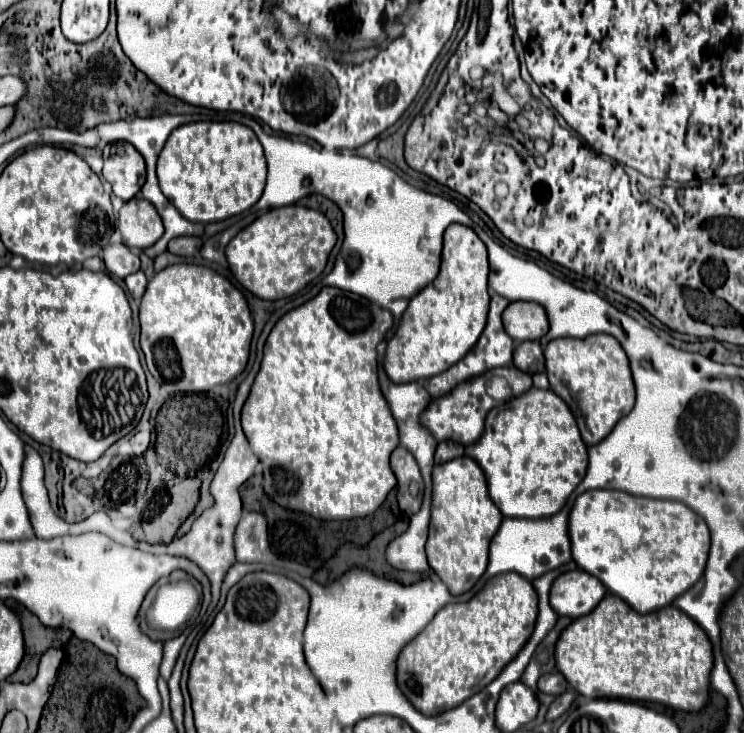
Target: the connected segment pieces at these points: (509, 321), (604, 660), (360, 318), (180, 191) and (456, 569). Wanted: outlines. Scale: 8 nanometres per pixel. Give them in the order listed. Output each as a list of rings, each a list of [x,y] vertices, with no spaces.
[[[510,302],[502,314],[502,324],[514,342],[540,340],[548,332],[546,310],[536,302]]]
[[[606,594],[602,602],[586,616],[576,618],[562,630],[554,660],[560,674],[568,680],[570,688],[586,698],[622,698],[660,702],[674,710],[698,712],[708,702],[708,678],[712,670],[712,644],[704,630],[682,610],[674,606],[660,608],[648,616],[632,610],[622,598]]]
[[[324,286],[316,298],[290,310],[274,324],[274,328],[264,344],[264,358],[260,362],[260,370],[254,378],[248,400],[242,406],[240,422],[242,422],[242,430],[250,442],[252,452],[256,454],[260,464],[264,466],[262,488],[264,488],[266,496],[270,500],[274,500],[276,504],[280,504],[282,508],[288,508],[294,512],[304,512],[304,514],[310,514],[310,516],[320,518],[320,520],[364,518],[364,516],[372,514],[374,510],[378,510],[378,506],[384,502],[386,494],[396,486],[396,476],[392,474],[388,460],[390,460],[392,450],[398,446],[398,430],[396,430],[396,422],[390,414],[390,408],[380,392],[378,372],[376,372],[376,368],[378,368],[376,346],[384,338],[384,334],[390,326],[392,326],[392,314],[386,308],[382,308],[382,306],[378,306],[378,304],[374,304],[374,302],[354,294],[354,292],[344,292],[344,290],[328,288],[328,286]]]
[[[190,122],[174,130],[158,158],[158,180],[170,204],[192,222],[218,222],[236,216],[258,202],[266,184],[266,160],[256,134],[238,122]]]
[[[468,456],[438,464],[432,470],[432,508],[430,536],[426,542],[428,564],[434,574],[446,584],[450,594],[464,594],[484,574],[488,564],[488,544],[502,522],[488,496],[488,486],[482,468]]]

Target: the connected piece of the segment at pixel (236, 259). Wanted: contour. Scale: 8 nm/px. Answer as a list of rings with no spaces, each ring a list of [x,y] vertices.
[[[304,206],[272,208],[240,230],[226,246],[226,260],[234,278],[262,300],[280,300],[302,290],[322,274],[328,254],[336,244],[336,234],[328,218]]]

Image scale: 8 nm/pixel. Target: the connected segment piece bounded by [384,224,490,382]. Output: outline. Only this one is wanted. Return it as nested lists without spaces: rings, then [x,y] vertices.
[[[450,224],[444,232],[444,248],[442,248],[442,264],[434,282],[422,288],[416,296],[410,298],[408,308],[402,314],[400,324],[396,326],[394,336],[388,340],[384,354],[384,370],[392,382],[412,382],[432,378],[450,366],[454,366],[480,338],[486,316],[488,316],[488,254],[484,242],[478,234],[464,224]]]

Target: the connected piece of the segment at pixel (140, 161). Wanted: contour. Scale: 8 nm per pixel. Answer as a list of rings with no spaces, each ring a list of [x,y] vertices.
[[[112,142],[104,148],[102,176],[112,184],[112,192],[126,202],[140,192],[146,180],[144,158],[132,144]]]

